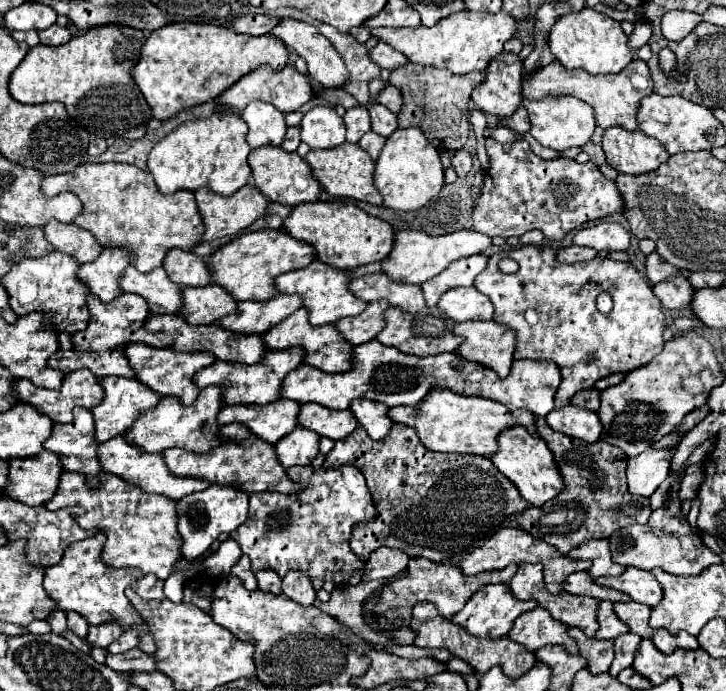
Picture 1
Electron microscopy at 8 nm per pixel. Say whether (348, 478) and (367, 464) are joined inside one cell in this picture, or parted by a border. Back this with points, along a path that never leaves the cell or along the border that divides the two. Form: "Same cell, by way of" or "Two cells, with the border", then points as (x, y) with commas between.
Two cells, with the border (323, 466), (331, 469), (338, 469), (345, 465), (353, 466), (364, 475), (376, 509), (376, 515), (373, 520), (353, 525), (351, 533)

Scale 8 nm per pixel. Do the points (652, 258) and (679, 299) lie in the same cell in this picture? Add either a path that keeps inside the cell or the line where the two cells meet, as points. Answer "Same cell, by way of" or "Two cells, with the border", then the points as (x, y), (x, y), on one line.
Two cells, with the border (651, 285), (659, 281), (664, 281), (667, 277), (670, 277), (674, 274), (681, 274), (682, 276), (686, 276)

